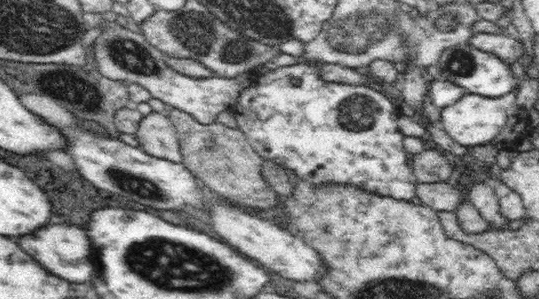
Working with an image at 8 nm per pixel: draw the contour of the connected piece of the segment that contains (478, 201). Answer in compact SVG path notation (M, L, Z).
M472 180L467 196L488 222L499 228L508 226L508 224L505 224L505 220L498 214L499 200L497 194L486 183L486 180Z

